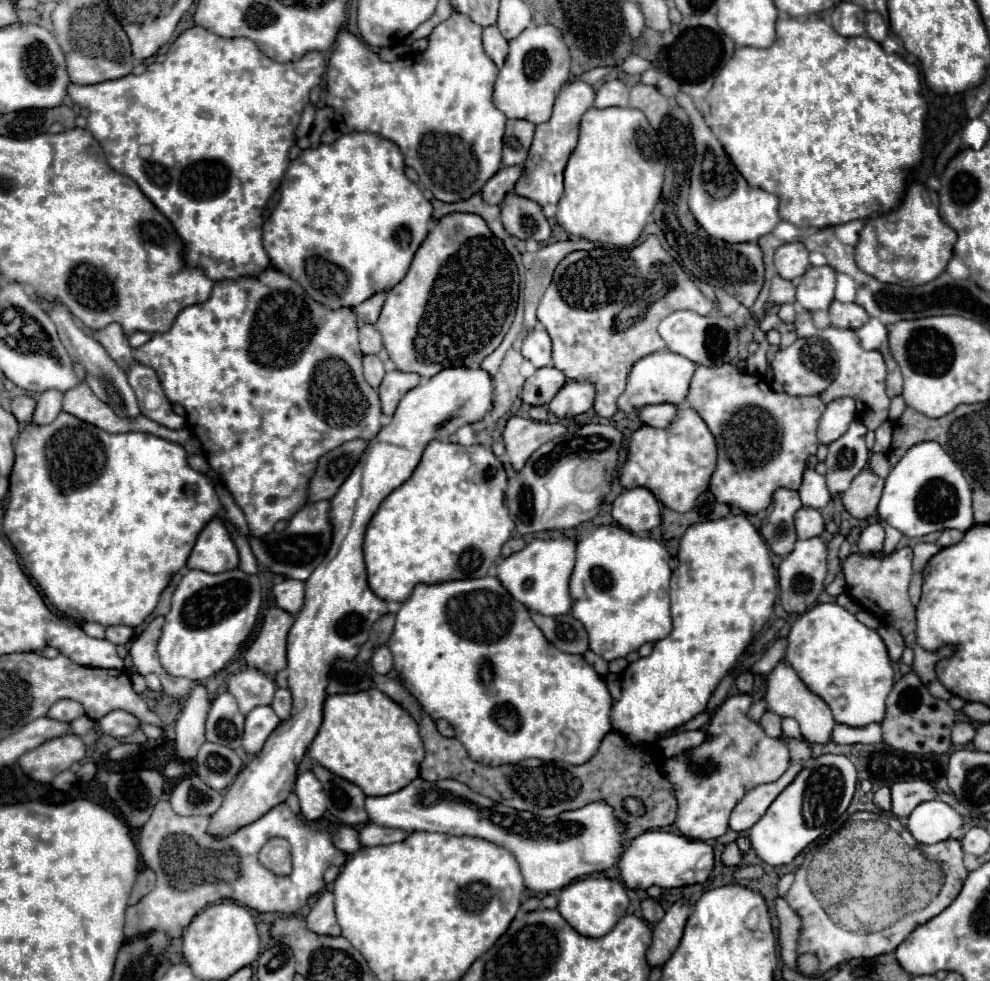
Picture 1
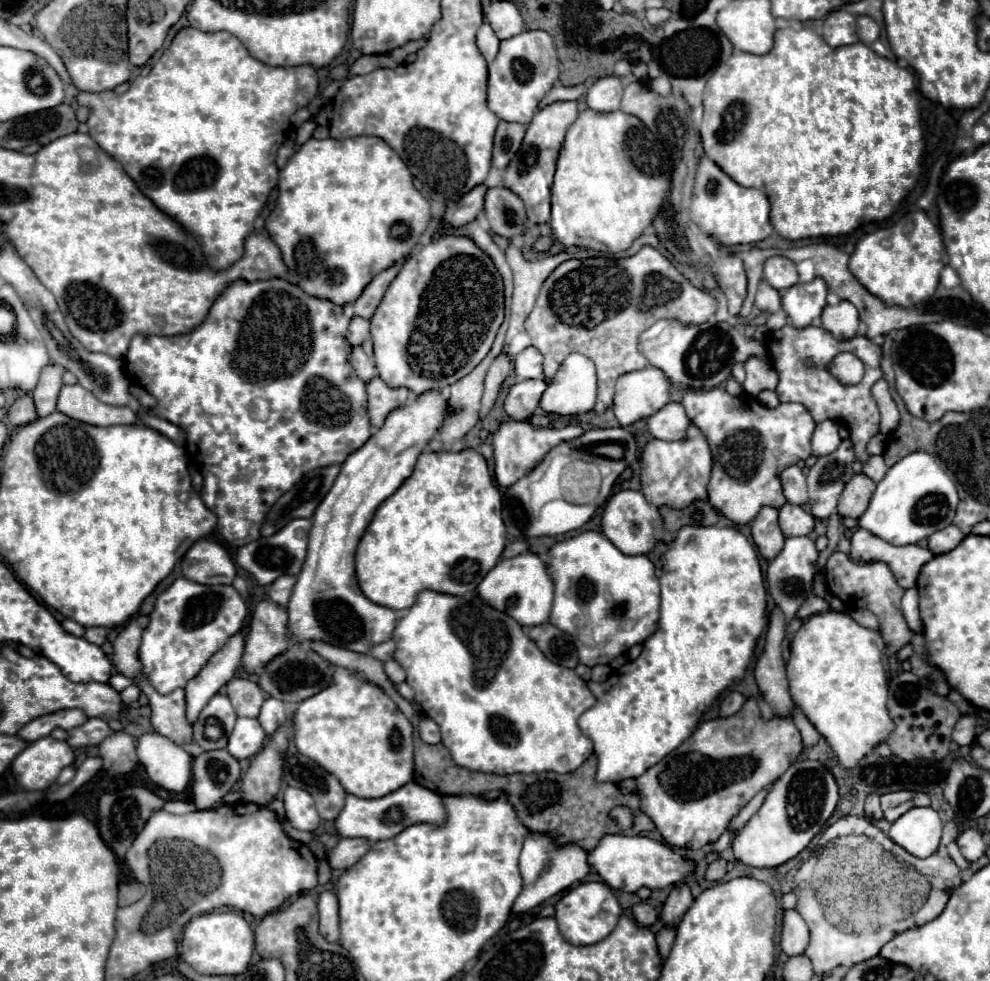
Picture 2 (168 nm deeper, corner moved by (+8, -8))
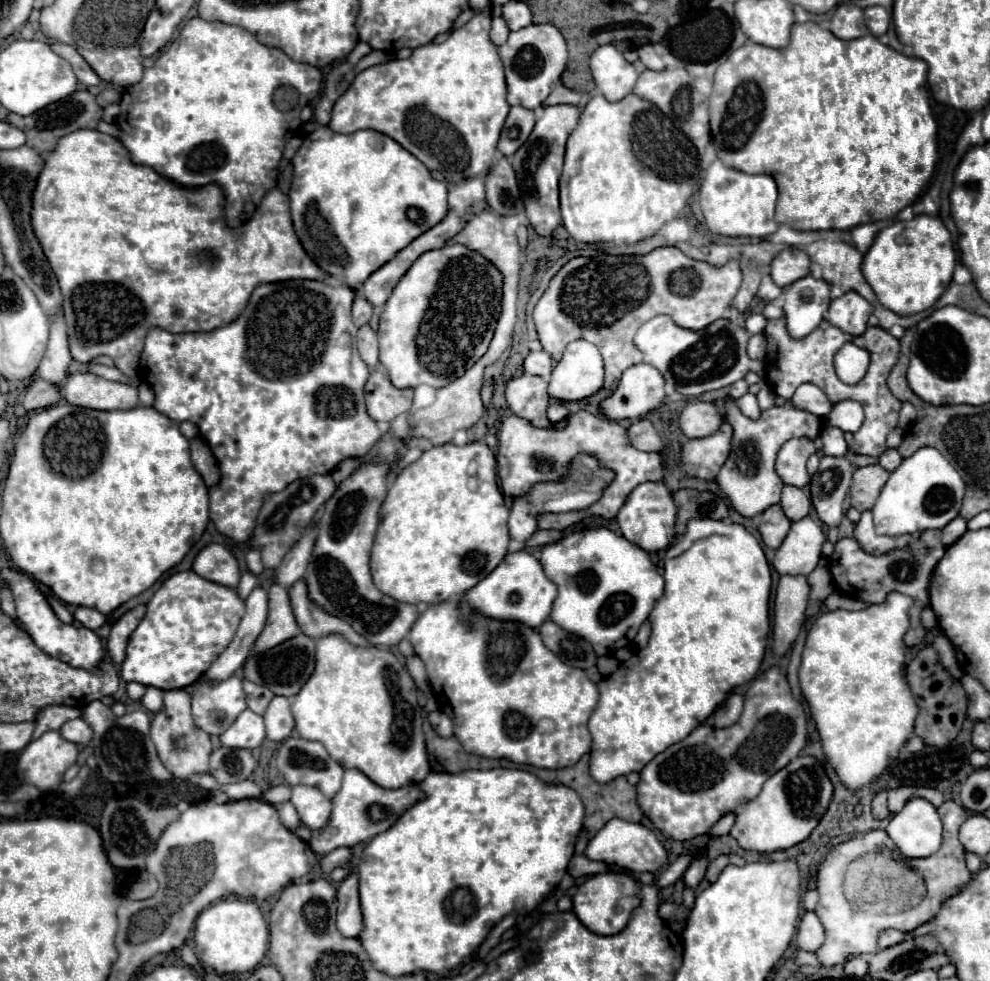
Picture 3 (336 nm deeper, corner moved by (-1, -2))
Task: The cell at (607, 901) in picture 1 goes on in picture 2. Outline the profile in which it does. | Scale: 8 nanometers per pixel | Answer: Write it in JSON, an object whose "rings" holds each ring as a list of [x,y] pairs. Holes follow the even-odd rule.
{"rings":[[[578,883],[556,905],[556,921],[566,941],[574,945],[592,945],[612,933],[622,915],[622,907],[606,883]]]}

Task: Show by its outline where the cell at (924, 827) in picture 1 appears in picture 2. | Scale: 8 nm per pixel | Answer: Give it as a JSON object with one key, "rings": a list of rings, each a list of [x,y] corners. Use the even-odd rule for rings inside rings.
{"rings":[[[912,807],[892,823],[888,837],[910,855],[922,859],[932,855],[940,845],[942,827],[944,821],[932,807]]]}

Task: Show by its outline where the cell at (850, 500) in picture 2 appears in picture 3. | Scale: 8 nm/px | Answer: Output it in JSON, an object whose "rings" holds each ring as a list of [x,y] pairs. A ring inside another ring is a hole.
{"rings":[[[881,465],[859,467],[857,473],[853,473],[851,505],[857,511],[871,509],[883,489],[883,485],[887,483],[887,479],[889,479],[889,473]]]}

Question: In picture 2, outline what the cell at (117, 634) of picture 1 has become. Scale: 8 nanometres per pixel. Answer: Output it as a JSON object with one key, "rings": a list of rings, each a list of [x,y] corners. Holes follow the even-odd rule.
{"rings":[[[90,627],[90,629],[86,629],[84,639],[90,641],[90,643],[94,643],[94,645],[102,645],[104,639],[106,639],[106,635],[108,635],[106,627]]]}

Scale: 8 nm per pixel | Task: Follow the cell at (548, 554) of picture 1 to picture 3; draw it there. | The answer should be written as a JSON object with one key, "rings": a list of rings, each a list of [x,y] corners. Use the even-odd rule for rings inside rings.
{"rings":[[[527,551],[509,553],[493,573],[479,581],[473,589],[465,593],[465,601],[489,617],[505,617],[505,621],[521,621],[533,629],[547,621],[553,601],[557,597],[557,585],[545,575],[541,563]]]}

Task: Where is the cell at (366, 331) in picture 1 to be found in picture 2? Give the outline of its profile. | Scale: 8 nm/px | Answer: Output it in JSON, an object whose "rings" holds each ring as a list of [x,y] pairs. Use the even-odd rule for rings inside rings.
{"rings":[[[352,317],[350,319],[350,329],[348,329],[348,343],[350,345],[362,345],[362,341],[370,335],[370,321]]]}

